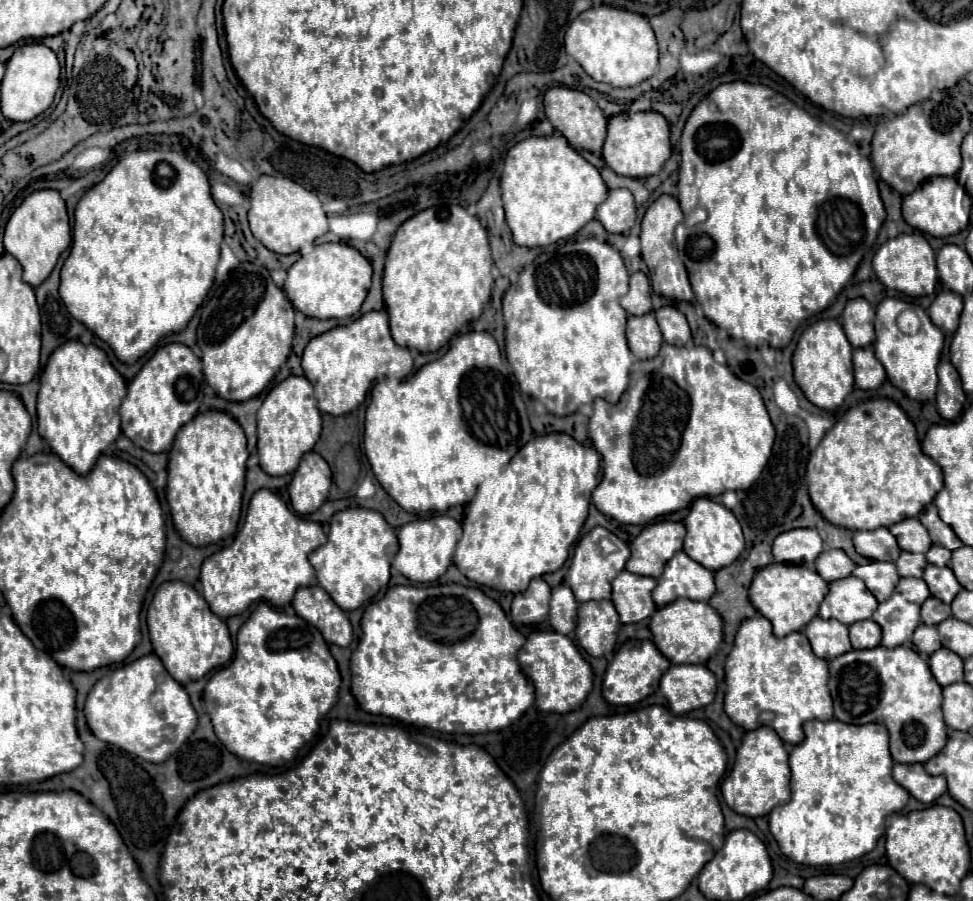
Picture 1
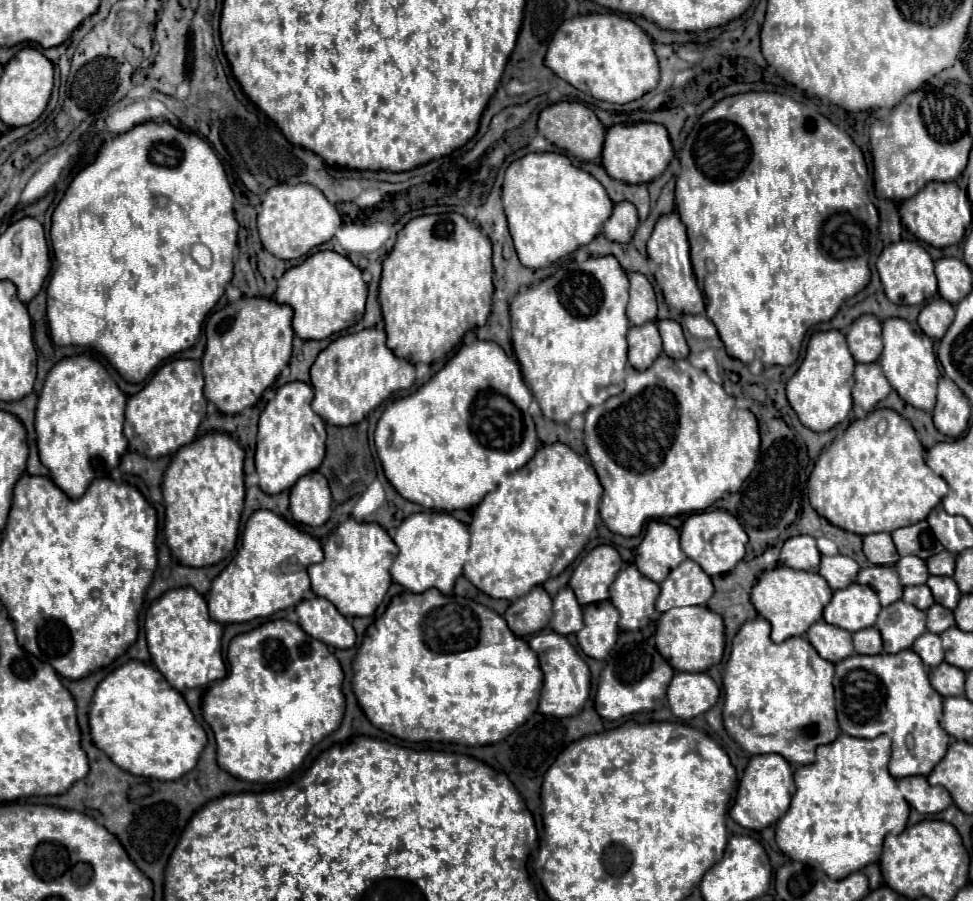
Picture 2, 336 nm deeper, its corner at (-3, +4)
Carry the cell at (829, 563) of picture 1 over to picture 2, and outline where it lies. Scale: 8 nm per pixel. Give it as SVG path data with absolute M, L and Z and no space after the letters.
M846 555L822 557L820 563L820 575L828 581L832 589L844 589L850 583L854 583L858 571L860 571L858 563Z

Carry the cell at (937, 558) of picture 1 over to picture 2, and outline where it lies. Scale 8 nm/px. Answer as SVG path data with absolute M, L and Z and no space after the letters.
M942 551L934 557L930 557L926 561L926 565L928 565L930 575L948 575L948 577L952 577L952 573L954 573L954 555L948 553L948 551Z

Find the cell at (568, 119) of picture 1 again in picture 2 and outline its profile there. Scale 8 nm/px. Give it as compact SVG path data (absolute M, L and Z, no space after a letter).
M568 101L546 107L538 117L538 131L556 147L560 147L584 161L600 159L600 151L602 151L602 143L604 143L604 135L606 135L606 129L596 119L592 109L588 109L582 103L568 103Z

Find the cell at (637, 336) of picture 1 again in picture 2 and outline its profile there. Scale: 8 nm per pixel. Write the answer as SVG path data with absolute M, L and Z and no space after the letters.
M654 321L628 331L628 363L636 371L648 369L662 353L662 339Z

